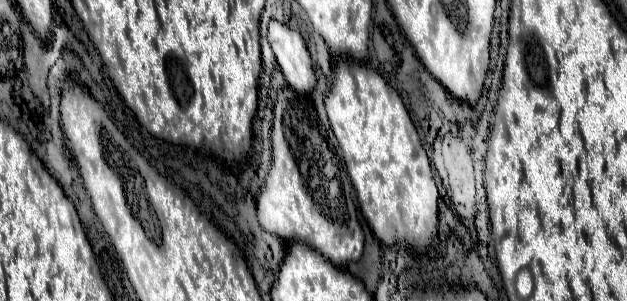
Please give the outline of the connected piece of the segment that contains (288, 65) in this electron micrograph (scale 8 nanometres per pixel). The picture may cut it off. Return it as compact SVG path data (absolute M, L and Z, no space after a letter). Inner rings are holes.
M270 20L268 42L276 54L276 62L288 86L298 94L310 94L316 86L316 72L300 32Z

